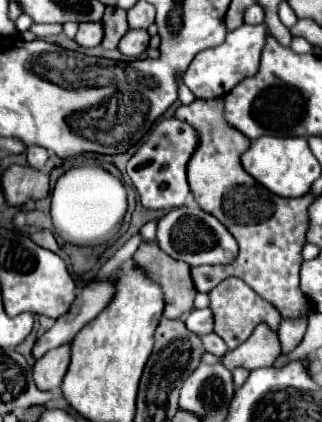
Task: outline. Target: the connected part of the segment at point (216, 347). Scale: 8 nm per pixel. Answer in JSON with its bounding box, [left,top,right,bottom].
[203,332,227,358]

